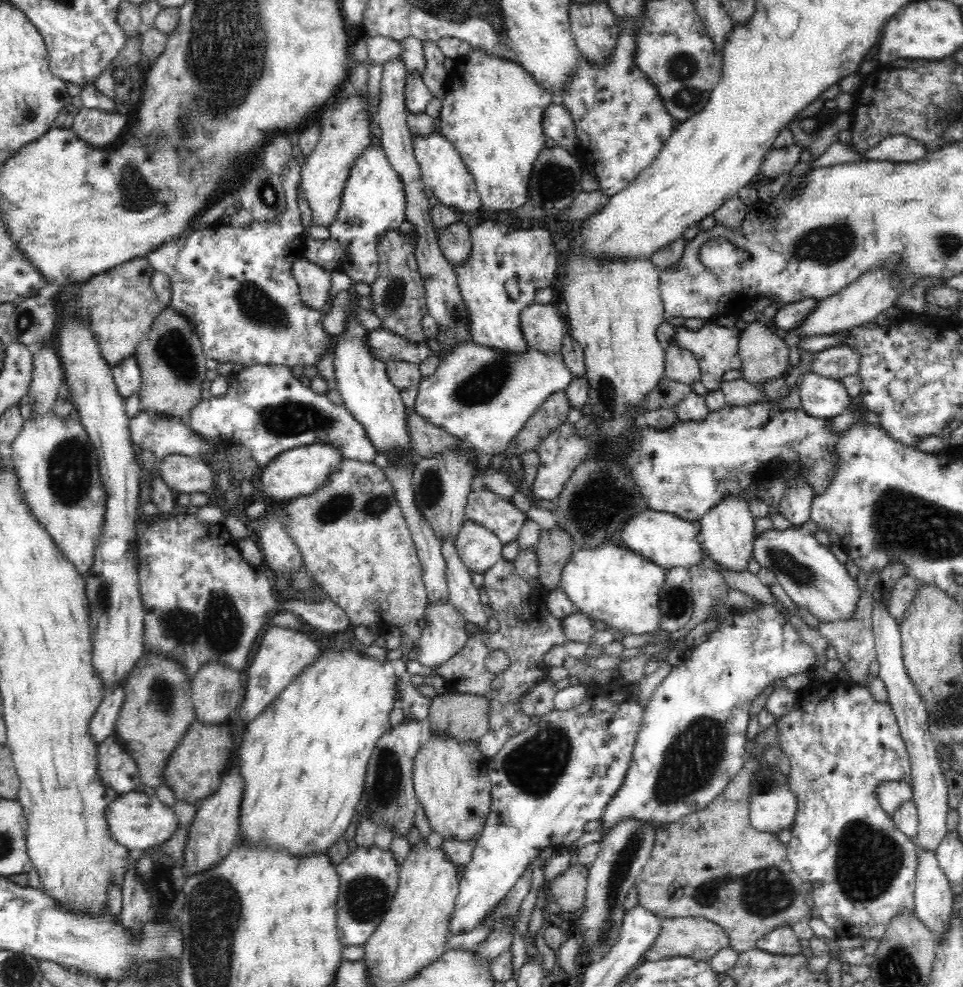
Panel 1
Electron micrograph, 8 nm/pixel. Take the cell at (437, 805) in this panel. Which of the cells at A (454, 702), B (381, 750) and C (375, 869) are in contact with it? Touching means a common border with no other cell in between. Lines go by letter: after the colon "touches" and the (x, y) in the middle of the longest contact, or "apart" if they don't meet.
A: touches (452, 739)
B: touches (412, 771)
C: apart

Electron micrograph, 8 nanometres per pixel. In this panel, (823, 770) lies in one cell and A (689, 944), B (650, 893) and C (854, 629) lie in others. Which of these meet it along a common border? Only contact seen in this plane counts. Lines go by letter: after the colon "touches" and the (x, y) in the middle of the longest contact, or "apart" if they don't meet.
A: apart
B: touches (792, 867)
C: touches (869, 693)

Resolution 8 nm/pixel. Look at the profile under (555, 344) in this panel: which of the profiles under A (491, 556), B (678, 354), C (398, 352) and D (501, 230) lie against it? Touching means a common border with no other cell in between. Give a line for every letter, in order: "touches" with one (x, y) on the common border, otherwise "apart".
A: apart
B: apart
C: apart
D: touches (521, 327)

